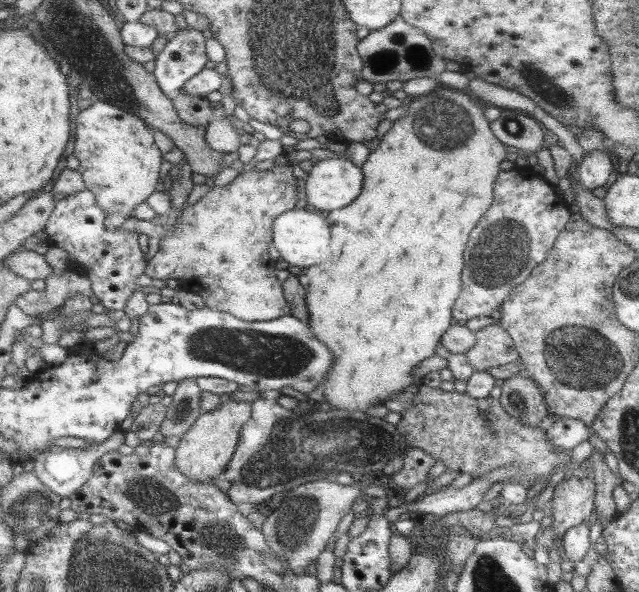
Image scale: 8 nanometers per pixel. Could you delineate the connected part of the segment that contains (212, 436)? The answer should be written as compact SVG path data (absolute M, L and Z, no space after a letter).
M227 399L212 412L203 415L192 425L192 428L178 443L178 468L193 481L212 483L220 474L224 474L229 462L233 460L241 440L245 424L253 417L253 402Z

